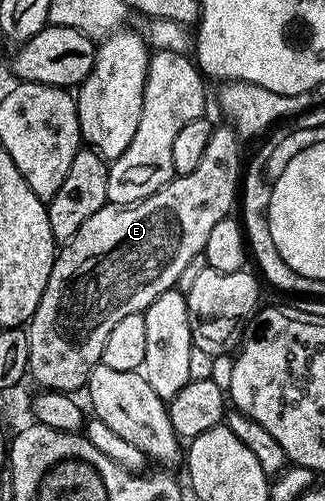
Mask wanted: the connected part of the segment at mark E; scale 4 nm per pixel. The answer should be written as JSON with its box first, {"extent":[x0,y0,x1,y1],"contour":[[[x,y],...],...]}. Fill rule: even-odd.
{"extent":[27,128,243,392],"contour":[[[232,128],[214,129],[211,140],[207,144],[207,152],[203,152],[203,160],[199,160],[199,165],[195,167],[195,172],[187,172],[180,176],[175,176],[166,186],[159,188],[159,192],[155,192],[151,196],[147,196],[142,202],[137,202],[133,206],[114,206],[107,204],[103,208],[99,208],[99,212],[95,212],[95,216],[91,216],[83,224],[83,228],[79,228],[79,232],[75,232],[75,236],[70,238],[68,242],[60,247],[59,253],[53,259],[53,271],[51,272],[51,280],[47,280],[47,288],[43,292],[43,300],[39,300],[39,308],[33,313],[33,319],[27,323],[29,332],[29,374],[38,382],[41,388],[46,391],[64,391],[76,392],[81,386],[84,387],[89,380],[89,373],[93,367],[98,365],[103,356],[103,348],[107,344],[107,336],[111,336],[111,328],[115,328],[115,324],[119,324],[119,320],[123,320],[123,316],[131,316],[132,314],[140,314],[145,311],[151,303],[163,292],[174,289],[183,270],[191,264],[195,256],[199,256],[204,251],[207,244],[207,235],[211,233],[211,228],[215,228],[215,224],[219,224],[219,220],[230,217],[232,208],[239,198],[239,179],[243,174],[243,160],[241,162],[241,150],[237,147],[239,137],[236,130]]]}

